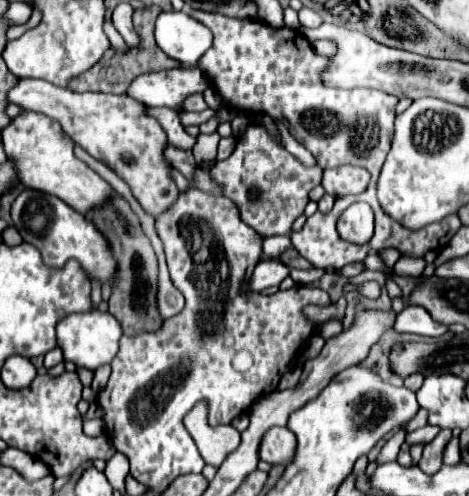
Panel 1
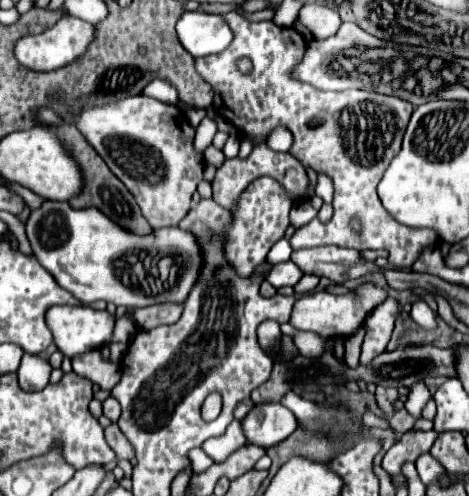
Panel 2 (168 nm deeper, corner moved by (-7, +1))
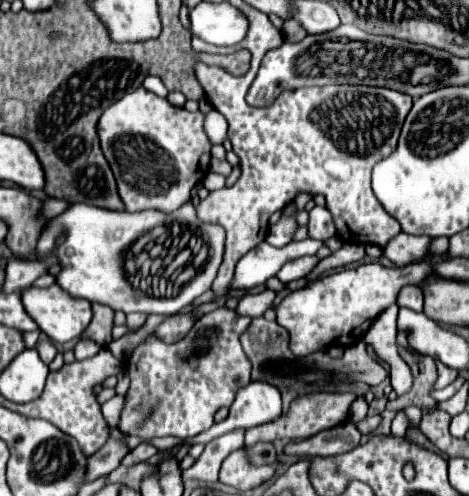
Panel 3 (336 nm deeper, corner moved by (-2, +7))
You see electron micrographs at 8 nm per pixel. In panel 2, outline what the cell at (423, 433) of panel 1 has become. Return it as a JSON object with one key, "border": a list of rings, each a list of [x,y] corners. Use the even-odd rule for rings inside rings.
{"border":[[[408,430],[384,456],[382,468],[388,474],[398,474],[404,462],[416,462],[416,458],[420,454],[430,452],[434,440],[436,440],[438,432],[430,430],[430,432],[422,432],[422,430]]]}

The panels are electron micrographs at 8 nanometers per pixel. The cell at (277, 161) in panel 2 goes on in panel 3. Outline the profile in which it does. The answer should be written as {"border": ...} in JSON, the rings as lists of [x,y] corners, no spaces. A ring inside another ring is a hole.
{"border":[[[209,172],[209,174],[203,178],[203,186],[205,186],[207,190],[219,190],[219,188],[225,186],[225,182],[227,182],[227,176],[223,176],[223,174],[213,174],[213,172]]]}

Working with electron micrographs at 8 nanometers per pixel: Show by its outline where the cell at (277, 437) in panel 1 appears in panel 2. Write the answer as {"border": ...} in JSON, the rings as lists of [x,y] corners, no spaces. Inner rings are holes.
{"border":[[[280,402],[254,404],[242,420],[242,430],[248,442],[270,448],[288,438],[298,426],[296,416]]]}

